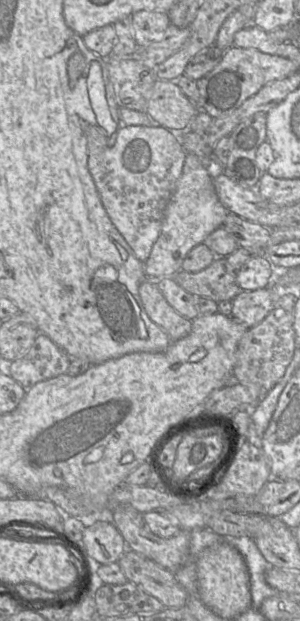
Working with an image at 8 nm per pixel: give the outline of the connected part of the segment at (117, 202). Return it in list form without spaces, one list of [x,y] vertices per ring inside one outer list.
[[[89,125],[84,132],[88,170],[102,205],[136,258],[144,263],[160,234],[164,210],[181,177],[187,153],[178,135],[162,126],[120,125],[111,147],[102,127]]]

